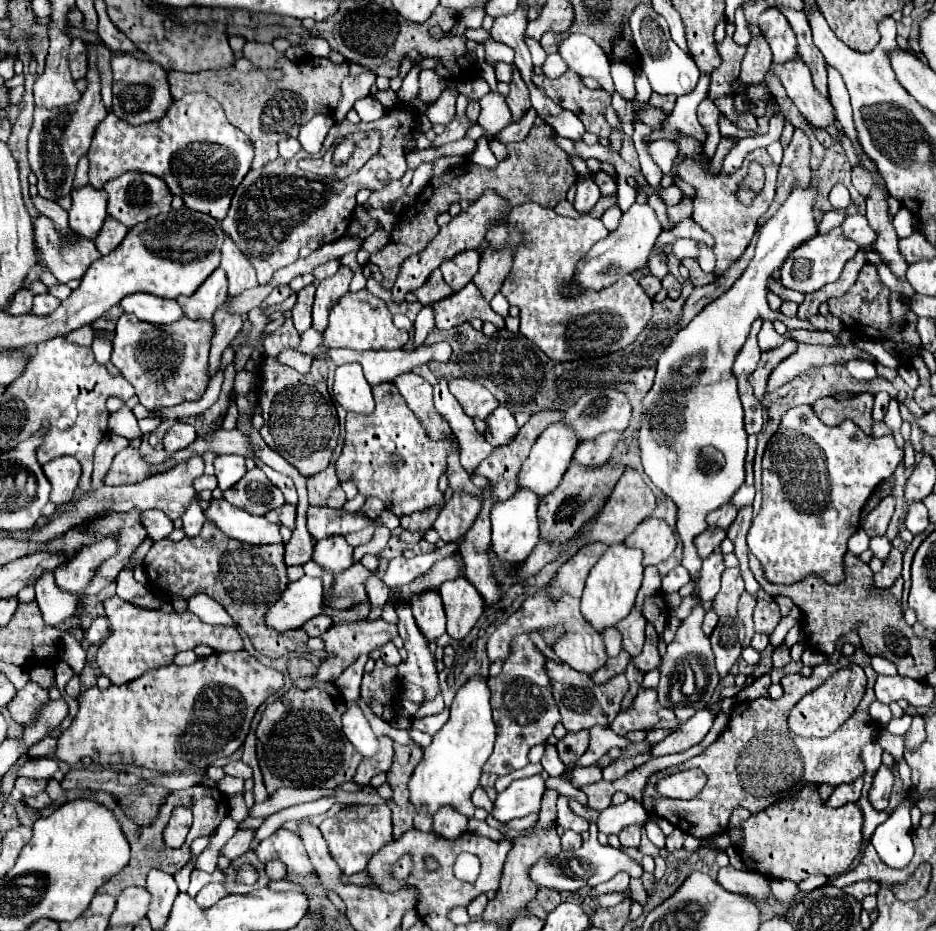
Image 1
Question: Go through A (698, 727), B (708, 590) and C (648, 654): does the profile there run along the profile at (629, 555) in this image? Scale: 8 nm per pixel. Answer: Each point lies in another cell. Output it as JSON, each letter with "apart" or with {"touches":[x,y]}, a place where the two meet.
{"A":"apart","B":"apart","C":"apart"}

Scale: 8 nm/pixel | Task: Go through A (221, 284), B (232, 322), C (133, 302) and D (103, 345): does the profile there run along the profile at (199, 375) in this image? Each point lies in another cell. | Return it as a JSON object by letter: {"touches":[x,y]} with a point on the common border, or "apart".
{"A":{"touches":[197,319]},"B":{"touches":[209,350]},"C":{"touches":[152,323]},"D":{"touches":[111,348]}}

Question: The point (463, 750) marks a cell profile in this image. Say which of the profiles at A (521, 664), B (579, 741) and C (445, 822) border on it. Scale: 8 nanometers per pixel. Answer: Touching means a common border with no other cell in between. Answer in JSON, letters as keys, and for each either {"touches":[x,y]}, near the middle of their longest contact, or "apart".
{"A":{"touches":[494,722]},"B":"apart","C":{"touches":[453,809]}}

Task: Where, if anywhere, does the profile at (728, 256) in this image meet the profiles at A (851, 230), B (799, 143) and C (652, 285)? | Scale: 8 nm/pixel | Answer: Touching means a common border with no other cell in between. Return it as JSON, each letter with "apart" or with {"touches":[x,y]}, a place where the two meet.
{"A":"apart","B":{"touches":[774,195]},"C":"apart"}

